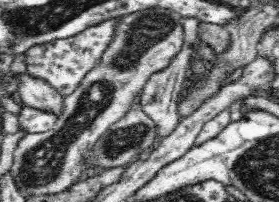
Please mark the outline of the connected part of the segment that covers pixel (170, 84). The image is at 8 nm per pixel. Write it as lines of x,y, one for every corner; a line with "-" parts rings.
185,18
182,24
185,35
185,44
182,52
172,60
172,63
168,68
164,68
164,70
152,74
152,76
150,76
146,81
146,85
142,92
140,100
142,110
146,115
148,115
148,117
150,117
150,119
152,119
152,121
154,121
154,125
156,125
156,138
154,138
154,142
152,142
151,148
156,148
159,145
159,142
162,142
162,140
164,140
164,138
166,138
171,132
174,132
174,129
181,121
178,106
180,99
184,94
186,80
188,78
186,77
187,71
190,68
192,54
194,54
195,51
192,44
196,43
199,38
199,27
201,23
193,18

